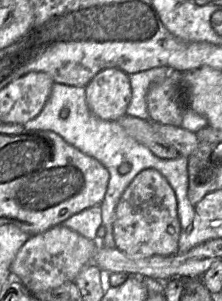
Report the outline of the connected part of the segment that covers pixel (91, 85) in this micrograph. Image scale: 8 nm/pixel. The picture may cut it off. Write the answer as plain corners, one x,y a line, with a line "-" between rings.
105,68
85,86
86,102
91,112
106,121
118,121
131,99
129,75
118,68

